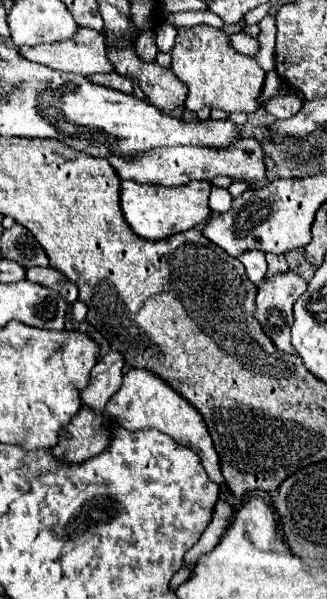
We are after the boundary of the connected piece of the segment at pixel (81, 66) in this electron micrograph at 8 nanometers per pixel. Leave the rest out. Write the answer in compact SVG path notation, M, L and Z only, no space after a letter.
M78 28L78 36L74 36L74 40L44 44L42 48L20 48L20 54L28 60L80 76L110 72L112 66L104 52L106 46L102 32L94 32L90 28Z

